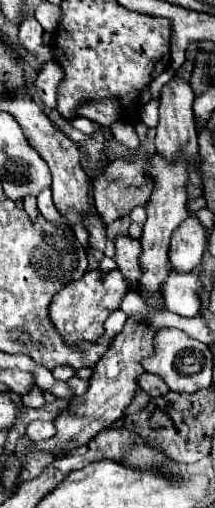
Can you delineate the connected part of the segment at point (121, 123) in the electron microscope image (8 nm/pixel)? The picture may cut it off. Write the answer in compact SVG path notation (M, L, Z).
M118 120L110 126L112 135L127 148L137 150L139 138L135 128L124 120Z

